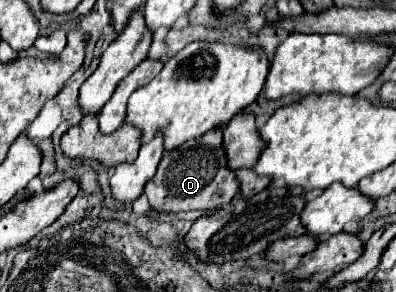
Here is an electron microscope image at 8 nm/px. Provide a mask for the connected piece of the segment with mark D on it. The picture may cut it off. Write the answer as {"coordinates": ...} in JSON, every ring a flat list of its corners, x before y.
{"coordinates":[[214,128,214,132,206,132,206,136,200,136,198,140,180,144,174,152,166,152,158,164,156,176,146,184,144,194,156,212,182,212,216,210,218,206,226,206,238,190,240,184,234,170,228,168,226,152,222,146,222,128]]}

